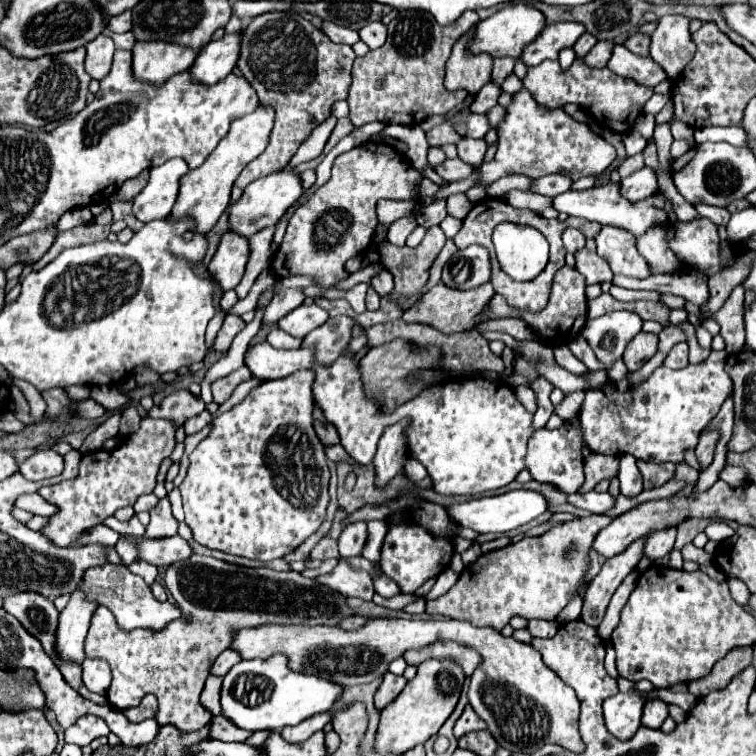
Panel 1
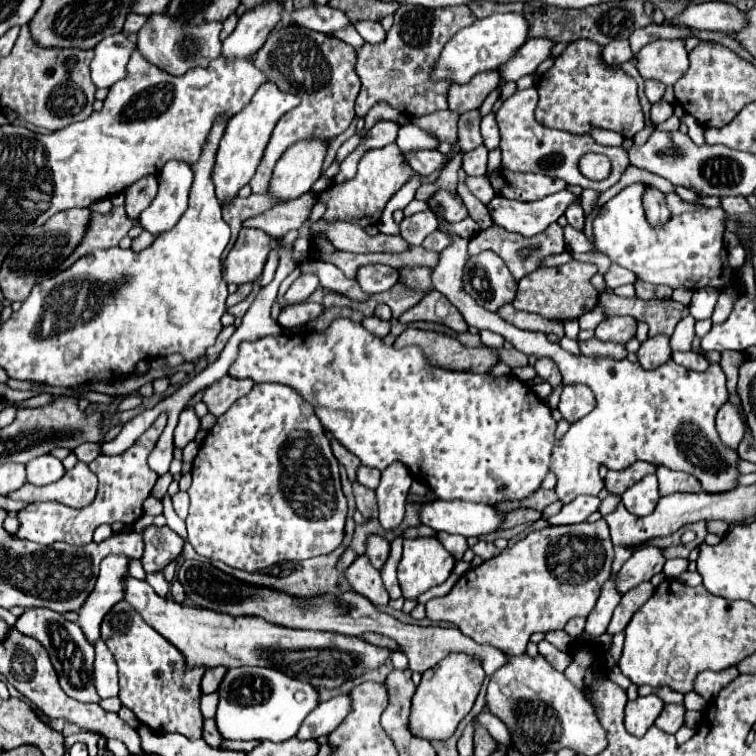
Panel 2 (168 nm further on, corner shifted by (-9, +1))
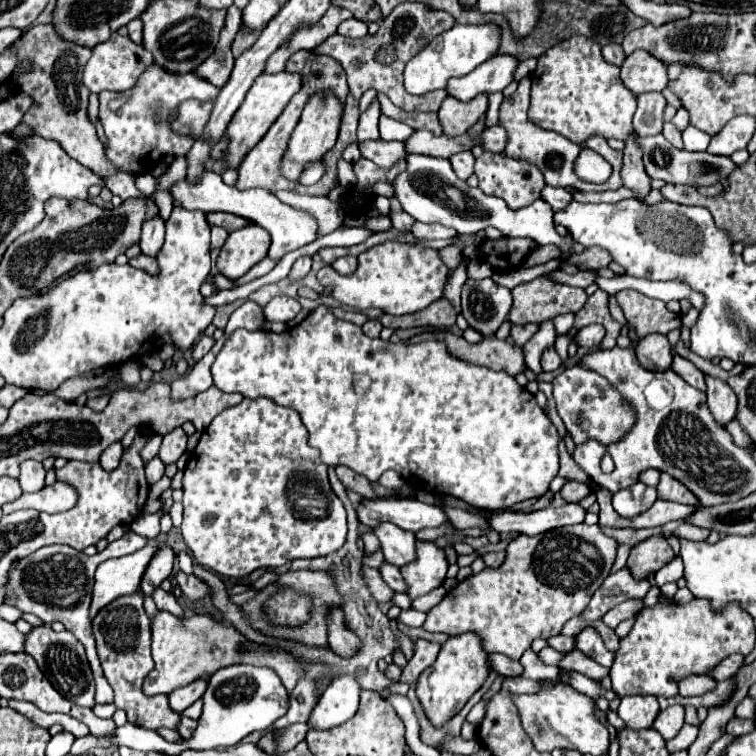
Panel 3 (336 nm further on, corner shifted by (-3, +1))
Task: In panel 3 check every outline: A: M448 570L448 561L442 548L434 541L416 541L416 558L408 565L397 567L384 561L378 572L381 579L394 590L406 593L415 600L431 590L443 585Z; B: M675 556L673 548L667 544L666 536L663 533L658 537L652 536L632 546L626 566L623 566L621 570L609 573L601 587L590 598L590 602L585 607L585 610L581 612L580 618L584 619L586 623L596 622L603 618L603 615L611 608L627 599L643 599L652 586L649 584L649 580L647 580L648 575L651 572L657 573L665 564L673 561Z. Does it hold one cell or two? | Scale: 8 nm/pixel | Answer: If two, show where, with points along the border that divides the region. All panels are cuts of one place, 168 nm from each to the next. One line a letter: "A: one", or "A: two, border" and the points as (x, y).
A: two, border (400, 567), (400, 576), (407, 586), (406, 592)
B: two, border (626, 564), (628, 570), (635, 577), (644, 577), (646, 579)

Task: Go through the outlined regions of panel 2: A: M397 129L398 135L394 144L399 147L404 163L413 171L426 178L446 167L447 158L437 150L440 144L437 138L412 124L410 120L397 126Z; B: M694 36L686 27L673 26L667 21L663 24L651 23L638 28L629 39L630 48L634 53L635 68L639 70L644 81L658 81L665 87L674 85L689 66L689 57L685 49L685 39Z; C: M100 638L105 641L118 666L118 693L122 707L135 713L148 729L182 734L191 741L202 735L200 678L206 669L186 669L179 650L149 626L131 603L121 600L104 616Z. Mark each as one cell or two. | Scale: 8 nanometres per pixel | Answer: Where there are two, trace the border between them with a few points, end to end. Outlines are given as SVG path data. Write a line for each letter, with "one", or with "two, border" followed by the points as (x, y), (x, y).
A: two, border (436, 149), (417, 148), (401, 152)
B: two, border (684, 41), (681, 38), (655, 39), (646, 43), (634, 54)
C: one

